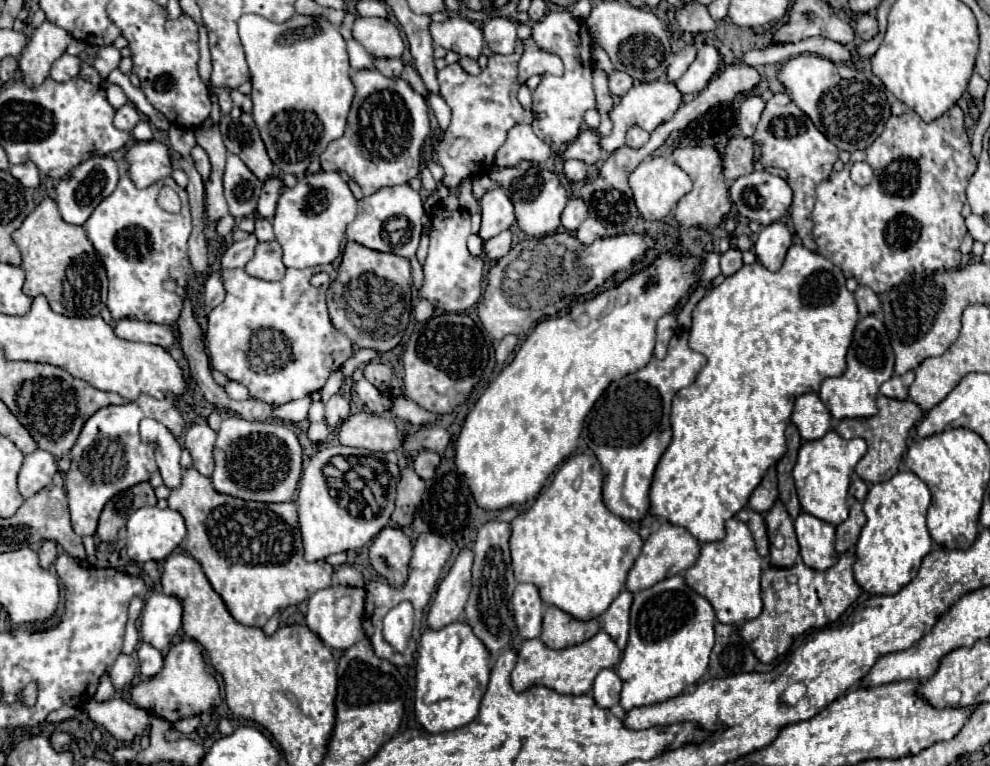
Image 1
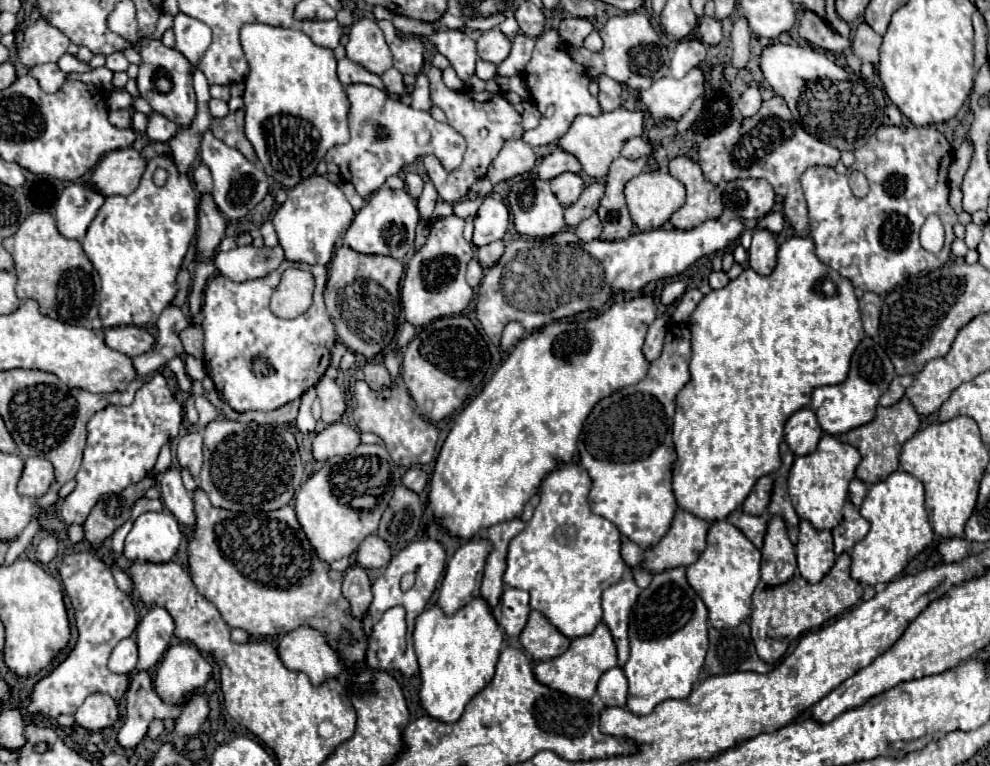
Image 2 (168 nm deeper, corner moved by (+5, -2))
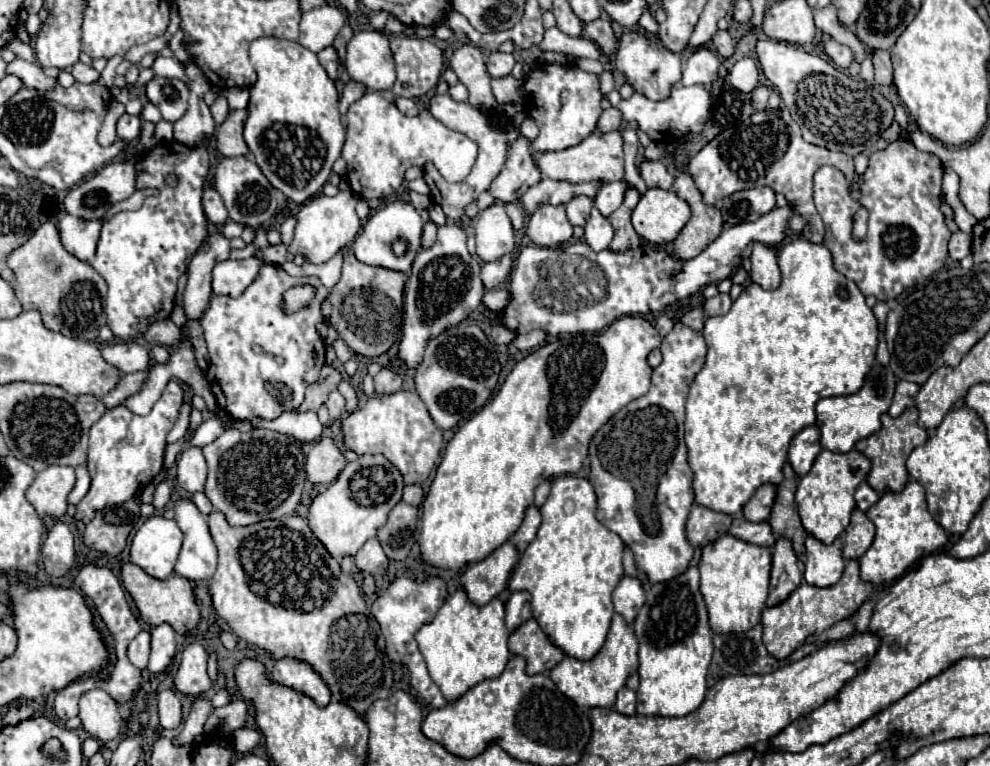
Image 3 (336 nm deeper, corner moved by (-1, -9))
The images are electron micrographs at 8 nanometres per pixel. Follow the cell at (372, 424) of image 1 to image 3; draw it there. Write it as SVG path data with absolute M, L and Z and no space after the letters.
M324 436L312 444L306 456L306 476L312 484L328 484L340 474L344 464L344 452L330 436Z

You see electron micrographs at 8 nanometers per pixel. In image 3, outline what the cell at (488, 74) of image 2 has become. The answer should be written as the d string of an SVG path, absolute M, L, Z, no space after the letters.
M512 76L492 78L492 92L500 104L504 102L523 103L524 101L523 83Z

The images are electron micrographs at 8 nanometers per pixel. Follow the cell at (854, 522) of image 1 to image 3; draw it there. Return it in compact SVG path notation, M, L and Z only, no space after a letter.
M856 508L852 512L852 520L850 520L848 528L840 534L840 540L844 544L844 548L842 548L844 560L856 560L870 548L870 544L874 540L874 524L866 518L866 514L862 510Z

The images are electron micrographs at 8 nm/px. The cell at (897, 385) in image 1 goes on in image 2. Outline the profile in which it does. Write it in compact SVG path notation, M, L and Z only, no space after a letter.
M900 375L900 377L894 377L894 381L890 383L888 391L882 395L880 399L880 405L882 407L890 407L894 403L898 403L902 397L904 397L904 391L912 385L914 377L912 375Z

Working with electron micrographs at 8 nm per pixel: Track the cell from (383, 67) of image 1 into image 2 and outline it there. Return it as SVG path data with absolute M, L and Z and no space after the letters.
M392 67L392 69L388 69L388 71L382 75L382 81L384 81L384 85L386 85L386 89L388 89L390 93L396 93L396 95L400 95L400 93L404 91L402 73L400 73L400 71L396 71L394 67Z

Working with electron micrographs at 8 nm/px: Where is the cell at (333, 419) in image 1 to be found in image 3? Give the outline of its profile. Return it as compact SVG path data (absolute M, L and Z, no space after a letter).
M334 390L326 400L326 408L332 420L342 420L346 416L346 398L338 390Z

